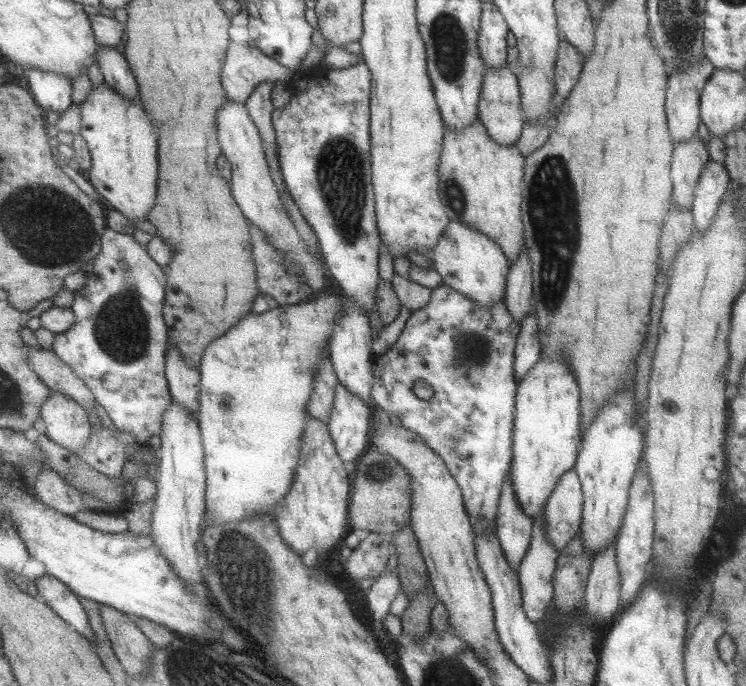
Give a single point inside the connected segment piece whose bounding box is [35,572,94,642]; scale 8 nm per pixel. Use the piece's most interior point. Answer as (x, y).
(60, 596)

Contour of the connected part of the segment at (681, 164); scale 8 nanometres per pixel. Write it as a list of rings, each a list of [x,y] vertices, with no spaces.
[[[698,135],[690,140],[677,142],[671,162],[672,201],[677,206],[692,206],[700,175],[709,159],[705,142]]]

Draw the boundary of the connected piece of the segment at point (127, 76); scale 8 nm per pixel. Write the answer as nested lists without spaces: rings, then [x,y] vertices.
[[[116,46],[101,47],[98,61],[107,84],[120,90],[126,99],[141,98],[141,84],[126,53],[119,52]]]

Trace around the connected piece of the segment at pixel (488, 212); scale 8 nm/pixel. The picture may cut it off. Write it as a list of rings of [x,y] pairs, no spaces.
[[[479,117],[462,130],[445,126],[437,170],[439,195],[445,211],[451,221],[463,222],[497,242],[506,255],[509,267],[521,255],[525,245],[525,228],[521,217],[524,169],[525,156],[514,144],[500,146],[494,142]]]

